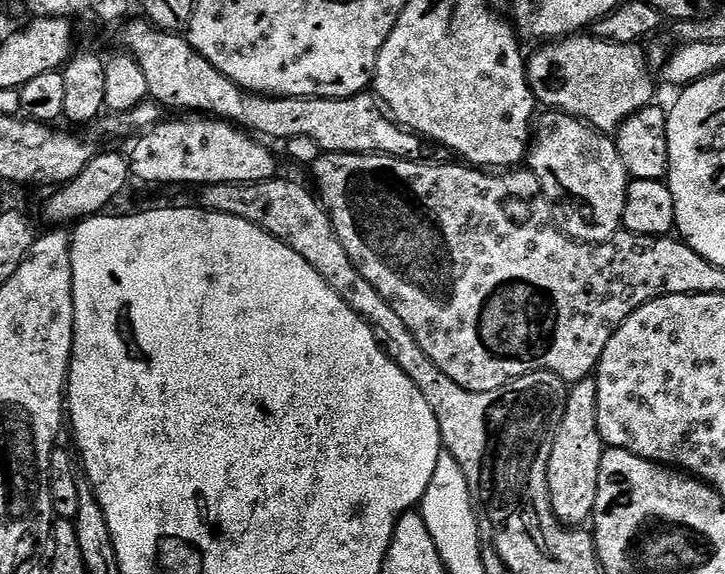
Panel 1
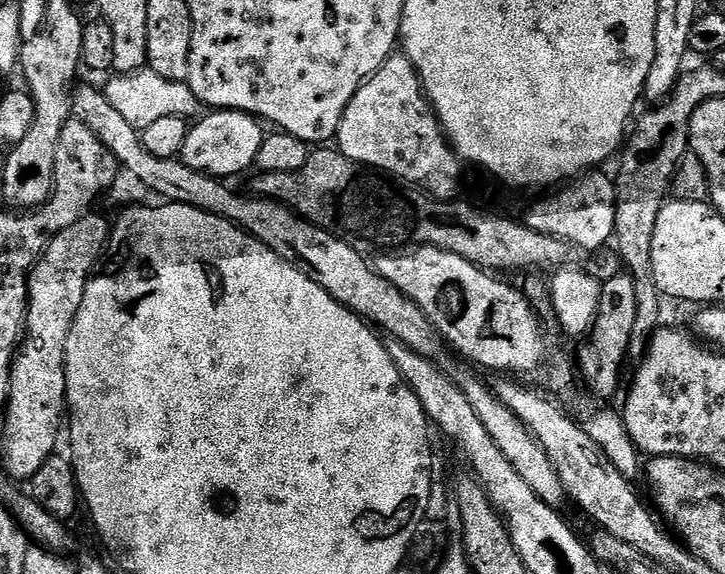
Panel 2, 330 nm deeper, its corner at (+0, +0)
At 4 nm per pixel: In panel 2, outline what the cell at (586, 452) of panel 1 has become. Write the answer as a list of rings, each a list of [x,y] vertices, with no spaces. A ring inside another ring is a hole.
[[[621,274],[603,281],[600,286],[600,301],[596,311],[596,321],[592,324],[584,349],[580,352],[578,376],[588,383],[588,388],[596,396],[612,396],[620,384],[620,371],[629,359],[628,347],[634,331],[637,295],[634,282],[628,274]]]

